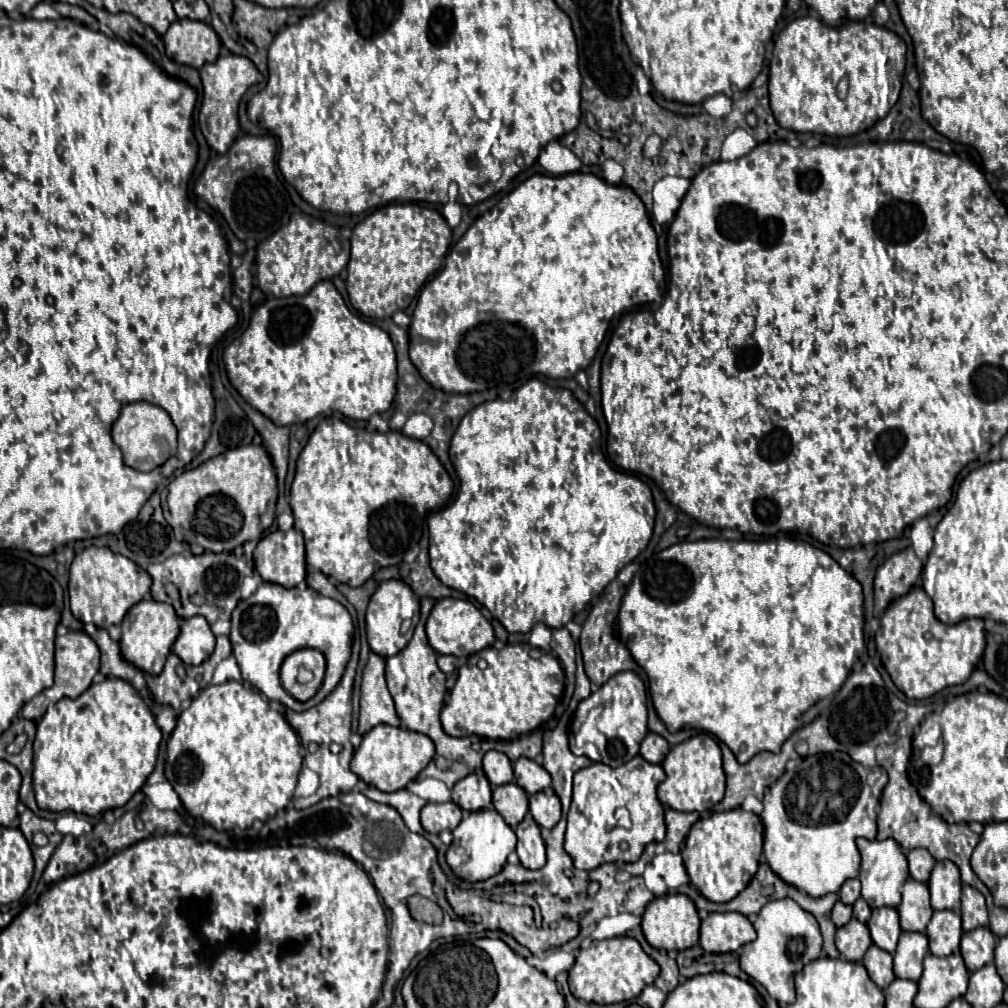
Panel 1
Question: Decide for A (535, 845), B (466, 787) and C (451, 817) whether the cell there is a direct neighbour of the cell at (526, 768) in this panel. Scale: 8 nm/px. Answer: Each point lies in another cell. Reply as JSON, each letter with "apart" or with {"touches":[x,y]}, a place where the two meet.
{"A":"apart","B":"apart","C":"apart"}

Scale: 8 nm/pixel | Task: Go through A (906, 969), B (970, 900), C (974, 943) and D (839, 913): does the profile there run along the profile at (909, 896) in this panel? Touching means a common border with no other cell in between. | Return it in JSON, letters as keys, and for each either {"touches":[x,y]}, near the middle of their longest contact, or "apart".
{"A":{"touches":[913,931]},"B":"apart","C":"apart","D":"apart"}

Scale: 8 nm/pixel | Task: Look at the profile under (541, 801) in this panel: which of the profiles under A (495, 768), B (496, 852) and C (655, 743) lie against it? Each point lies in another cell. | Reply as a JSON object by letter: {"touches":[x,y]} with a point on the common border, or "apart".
{"A":"apart","B":"apart","C":"apart"}

